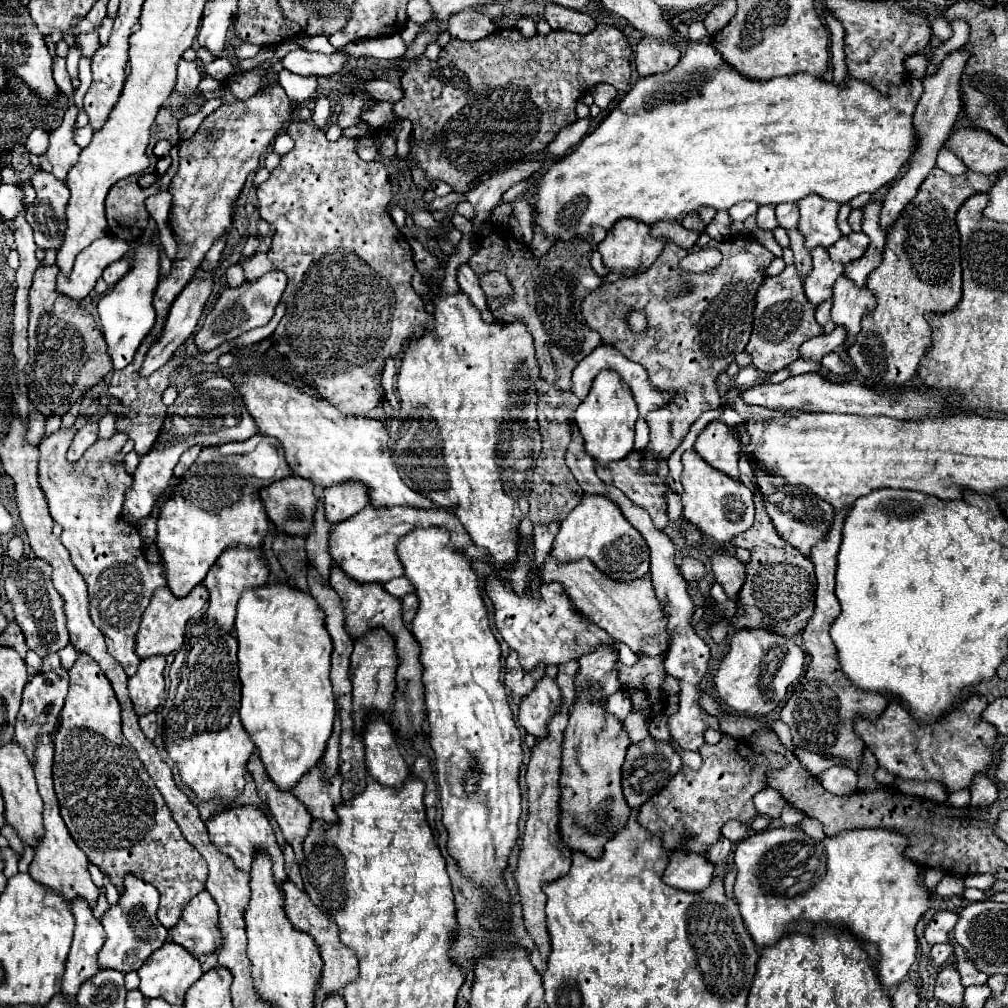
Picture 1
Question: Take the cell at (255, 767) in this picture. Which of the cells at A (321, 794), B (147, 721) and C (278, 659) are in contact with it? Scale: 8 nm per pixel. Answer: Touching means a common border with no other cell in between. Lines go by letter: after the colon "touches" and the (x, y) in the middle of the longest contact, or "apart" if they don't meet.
A: touches (302, 803)
B: apart
C: touches (268, 774)

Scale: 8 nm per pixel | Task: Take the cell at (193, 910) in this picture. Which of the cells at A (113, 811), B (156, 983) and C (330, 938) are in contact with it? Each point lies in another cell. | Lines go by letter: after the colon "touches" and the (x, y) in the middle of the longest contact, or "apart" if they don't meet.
A: touches (185, 907)
B: touches (184, 947)
C: apart

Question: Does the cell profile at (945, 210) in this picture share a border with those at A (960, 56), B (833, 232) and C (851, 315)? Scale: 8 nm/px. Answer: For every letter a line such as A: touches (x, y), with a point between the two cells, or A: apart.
A: touches (911, 199)
B: apart
C: touches (865, 315)

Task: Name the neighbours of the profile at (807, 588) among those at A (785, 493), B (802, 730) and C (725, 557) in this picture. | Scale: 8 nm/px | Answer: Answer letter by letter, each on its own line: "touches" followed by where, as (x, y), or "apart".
A: touches (777, 530)
B: touches (814, 594)
C: touches (743, 582)

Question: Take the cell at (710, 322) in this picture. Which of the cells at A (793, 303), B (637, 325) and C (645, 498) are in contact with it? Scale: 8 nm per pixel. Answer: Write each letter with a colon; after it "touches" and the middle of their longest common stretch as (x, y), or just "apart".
A: touches (753, 312)
B: touches (627, 323)
C: touches (643, 469)

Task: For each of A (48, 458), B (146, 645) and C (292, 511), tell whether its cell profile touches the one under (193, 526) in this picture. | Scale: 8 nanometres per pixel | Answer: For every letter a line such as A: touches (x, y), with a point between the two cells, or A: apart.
A: touches (163, 573)
B: touches (182, 596)
C: touches (264, 506)

